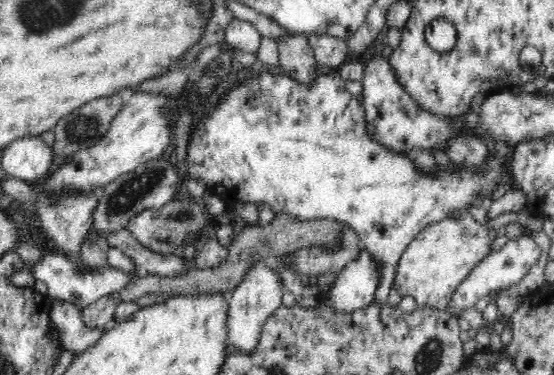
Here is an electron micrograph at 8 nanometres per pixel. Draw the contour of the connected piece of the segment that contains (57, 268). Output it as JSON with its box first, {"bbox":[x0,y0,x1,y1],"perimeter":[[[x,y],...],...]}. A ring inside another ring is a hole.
{"bbox":[31,250,134,311],"perimeter":[[[52,250],[43,252],[42,257],[37,263],[31,266],[33,280],[42,282],[48,290],[47,296],[55,298],[55,300],[63,300],[75,304],[82,311],[89,303],[98,301],[101,297],[109,296],[118,290],[124,289],[134,277],[107,266],[103,270],[94,271],[85,269],[80,264],[72,263],[70,259],[63,257],[58,251]],[[76,265],[78,267],[76,268]],[[78,269],[84,270],[80,273]]]}

